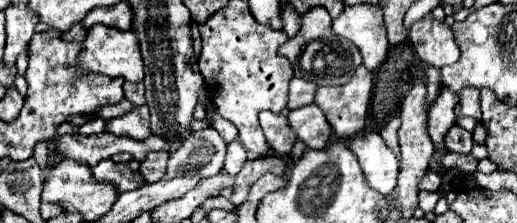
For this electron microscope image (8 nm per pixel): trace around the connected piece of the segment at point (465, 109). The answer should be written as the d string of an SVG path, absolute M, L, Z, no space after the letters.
M465 87L459 91L459 107L457 113L465 117L473 117L475 121L481 119L481 107L479 107L479 89L477 87Z

